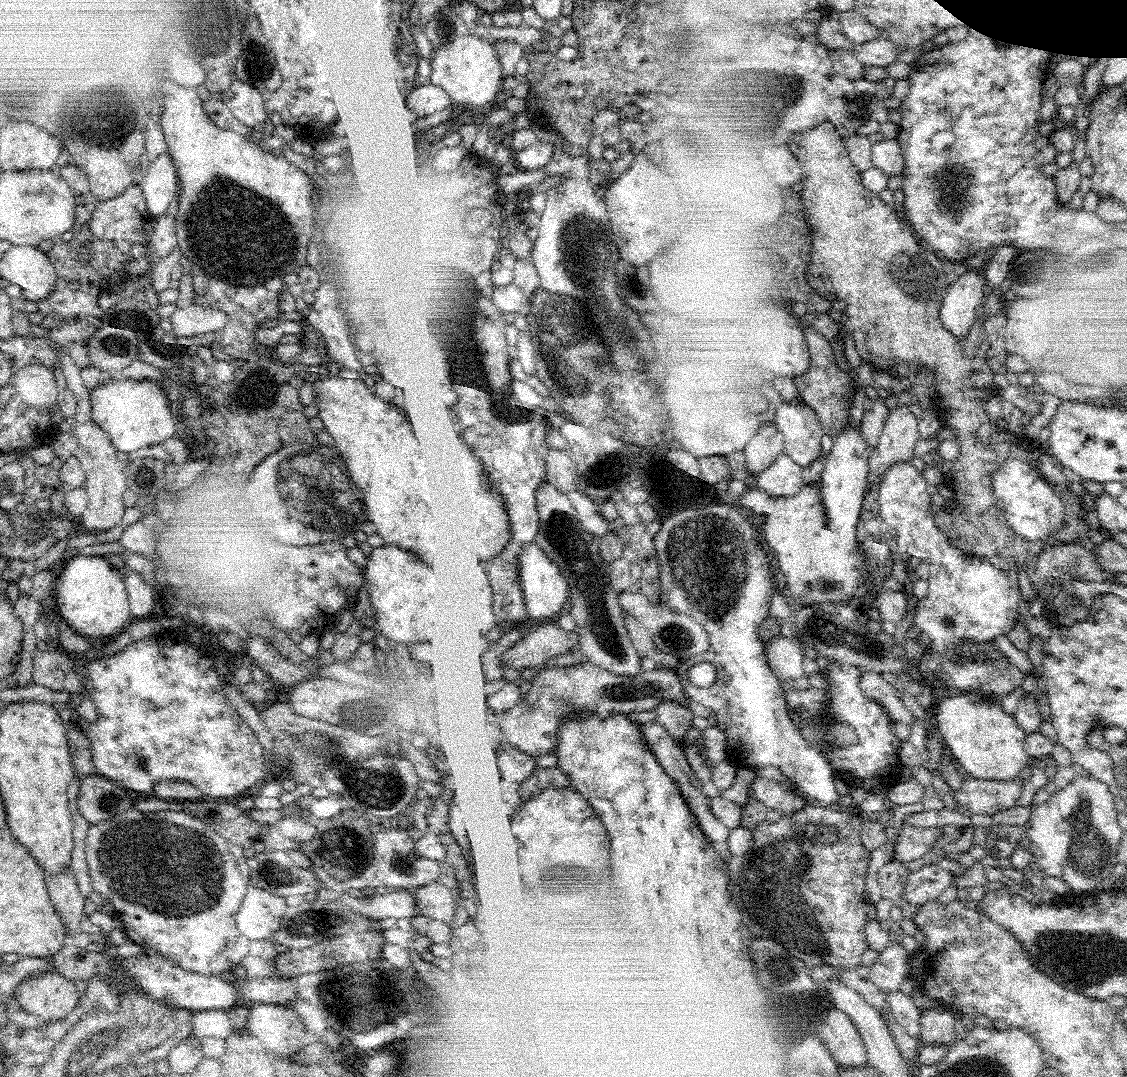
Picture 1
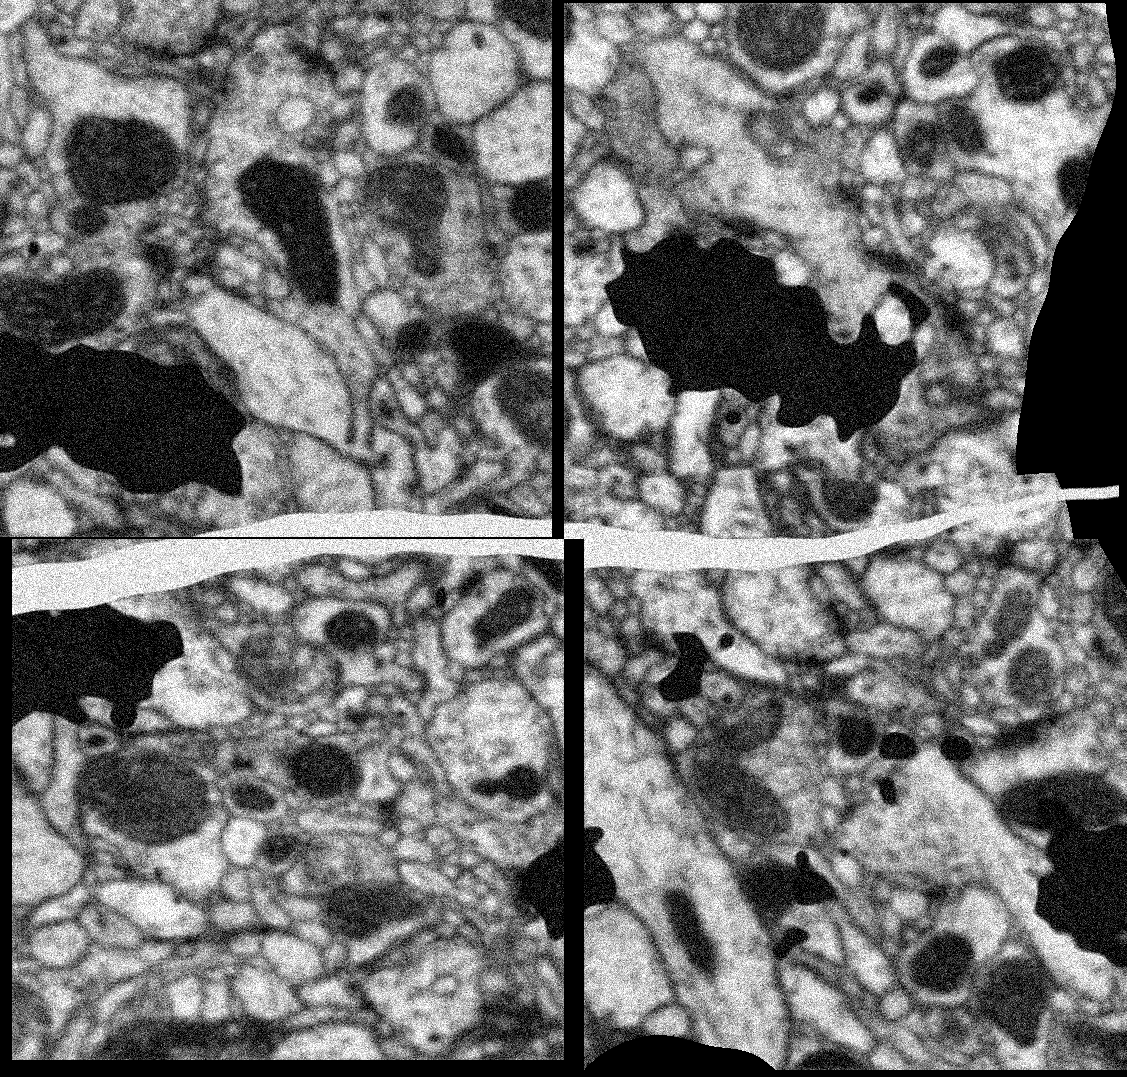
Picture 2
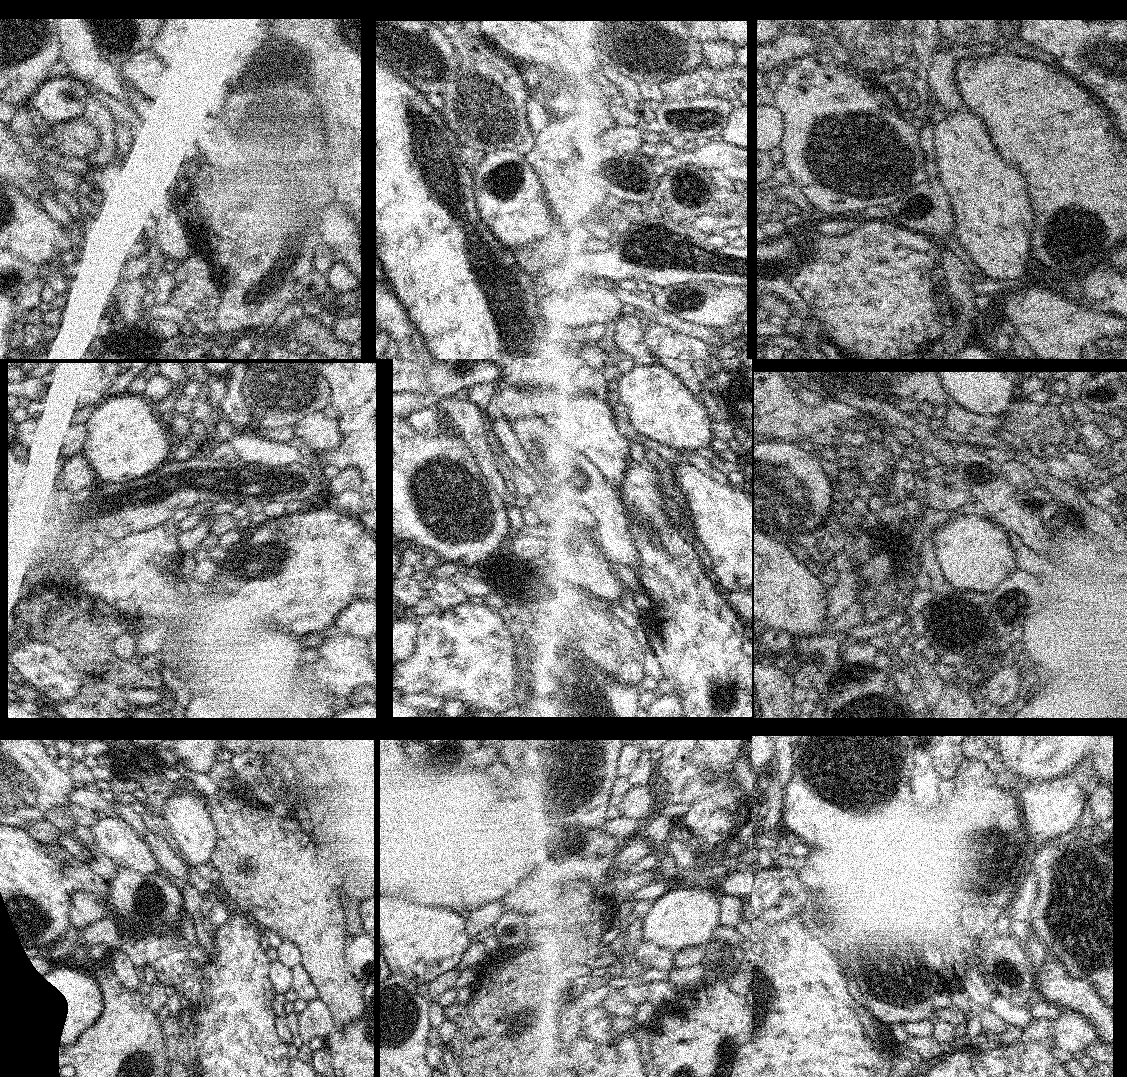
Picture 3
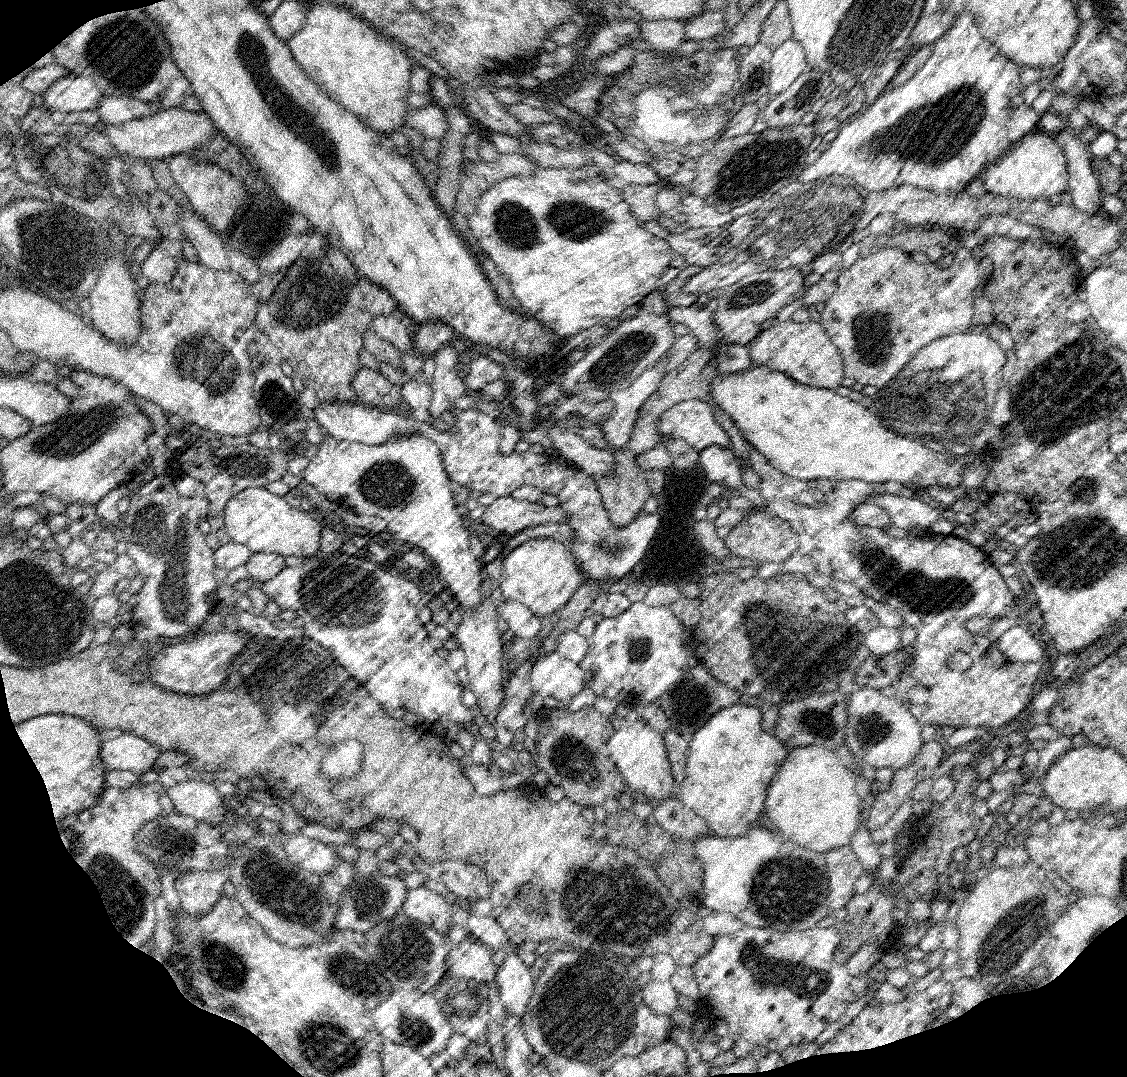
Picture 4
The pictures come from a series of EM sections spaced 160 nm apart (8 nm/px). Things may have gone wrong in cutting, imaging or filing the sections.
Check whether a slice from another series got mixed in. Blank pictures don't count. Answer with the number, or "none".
none

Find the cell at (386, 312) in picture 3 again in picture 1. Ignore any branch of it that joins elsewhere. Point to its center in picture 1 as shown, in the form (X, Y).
(678, 719)

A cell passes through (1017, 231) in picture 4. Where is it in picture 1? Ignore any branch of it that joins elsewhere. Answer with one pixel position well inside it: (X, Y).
(138, 538)

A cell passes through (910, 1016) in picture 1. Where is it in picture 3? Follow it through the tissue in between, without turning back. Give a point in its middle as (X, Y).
(97, 112)

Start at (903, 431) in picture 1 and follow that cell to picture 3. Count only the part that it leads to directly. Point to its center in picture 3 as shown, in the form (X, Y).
(194, 750)

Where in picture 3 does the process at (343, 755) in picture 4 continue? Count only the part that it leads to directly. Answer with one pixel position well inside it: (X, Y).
(50, 673)

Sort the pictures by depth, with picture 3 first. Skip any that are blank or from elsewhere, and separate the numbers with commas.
3, 1, 2, 4

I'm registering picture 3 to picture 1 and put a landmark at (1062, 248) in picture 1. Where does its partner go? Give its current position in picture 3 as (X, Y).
(133, 910)

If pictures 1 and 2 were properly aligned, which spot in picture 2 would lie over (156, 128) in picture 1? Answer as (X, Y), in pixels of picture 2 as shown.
(9, 59)

